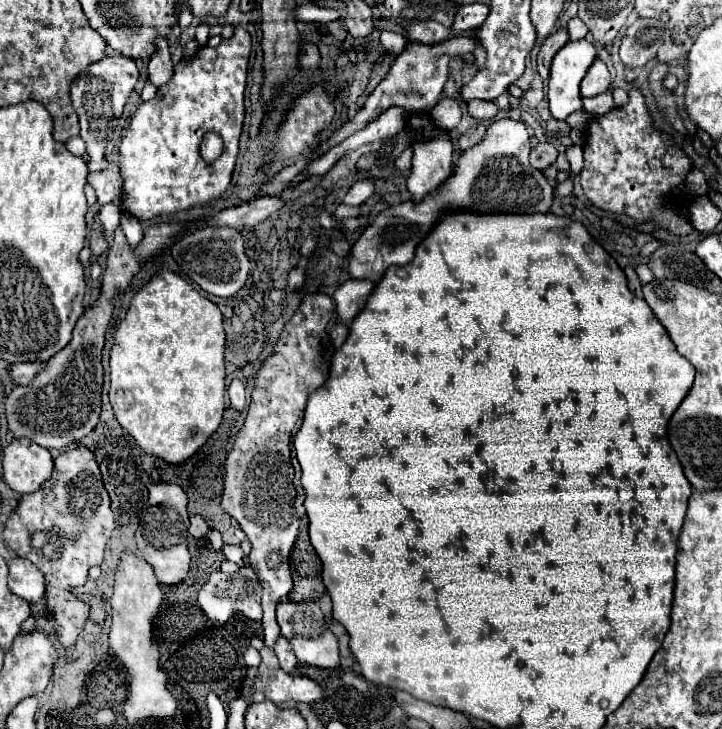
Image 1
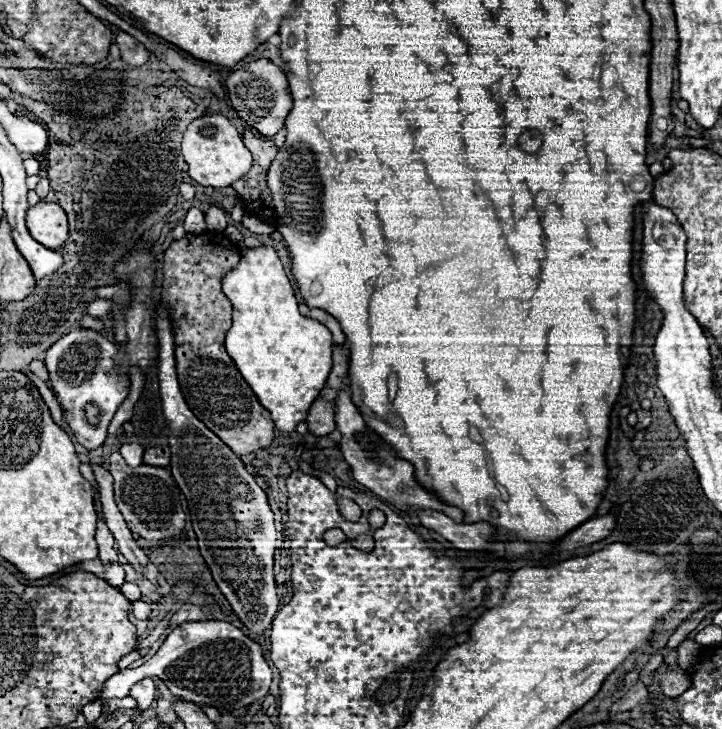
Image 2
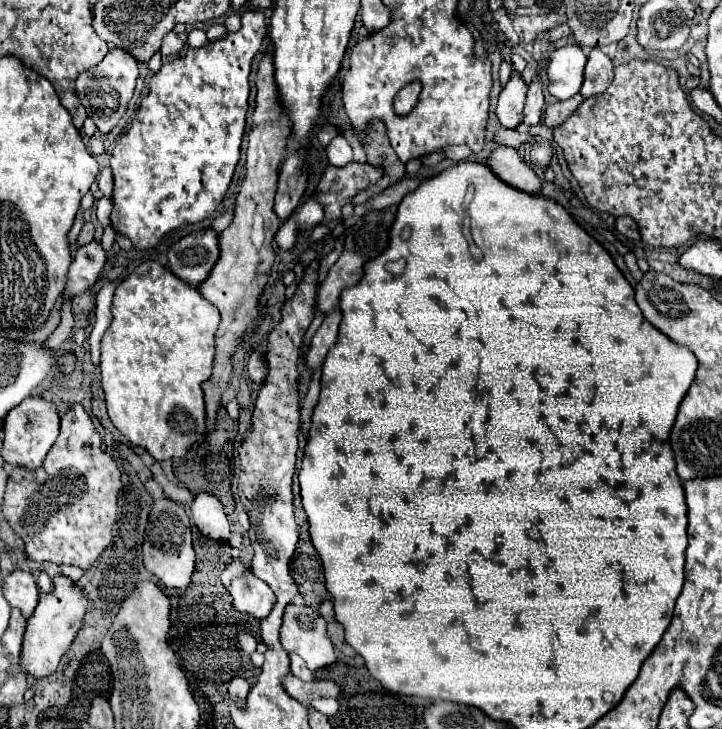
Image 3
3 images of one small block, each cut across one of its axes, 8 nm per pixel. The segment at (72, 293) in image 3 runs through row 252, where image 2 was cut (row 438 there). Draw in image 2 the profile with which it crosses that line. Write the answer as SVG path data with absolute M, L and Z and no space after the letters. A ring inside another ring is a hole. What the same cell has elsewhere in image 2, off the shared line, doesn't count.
M82 328L64 334L46 352L44 364L48 366L50 374L50 388L54 390L64 410L64 420L72 428L76 440L88 452L102 446L114 412L128 396L130 382L114 370L114 354L116 346L112 342L108 342L94 330L82 330Z

